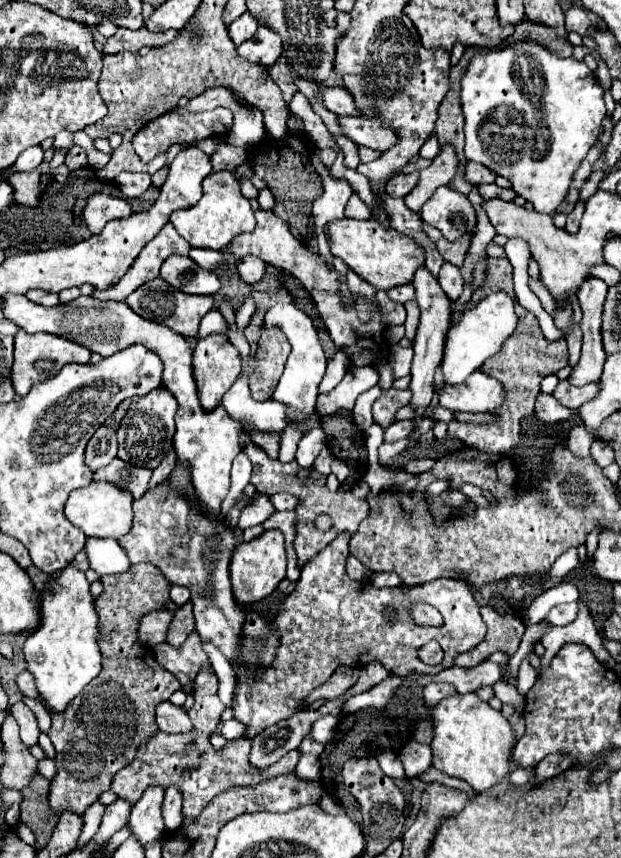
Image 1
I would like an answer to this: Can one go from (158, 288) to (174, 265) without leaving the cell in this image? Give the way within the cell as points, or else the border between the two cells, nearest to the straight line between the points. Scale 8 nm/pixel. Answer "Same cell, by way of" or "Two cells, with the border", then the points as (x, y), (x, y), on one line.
Two cells, with the border (160, 276), (166, 283), (175, 287), (178, 291), (182, 291), (182, 293), (214, 297)

